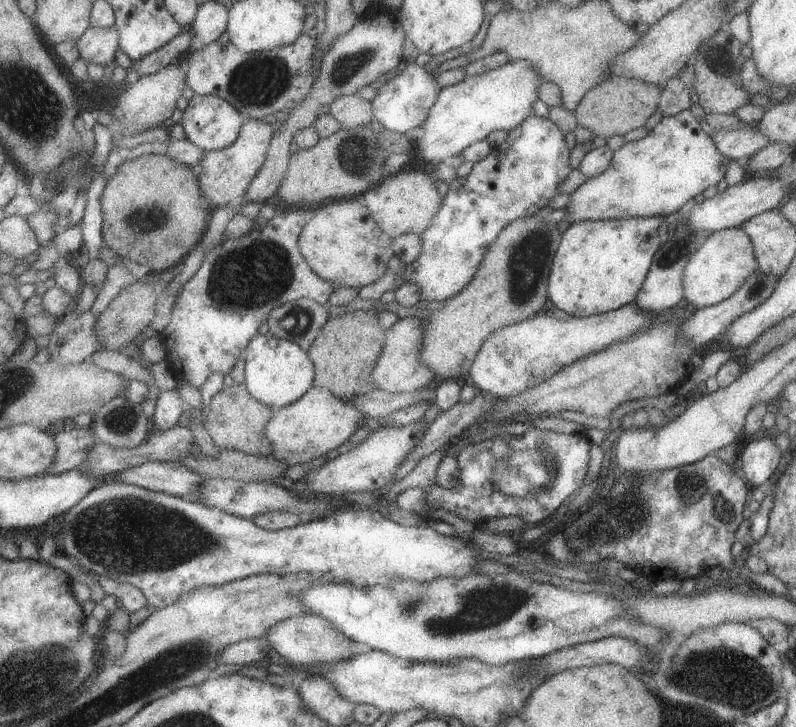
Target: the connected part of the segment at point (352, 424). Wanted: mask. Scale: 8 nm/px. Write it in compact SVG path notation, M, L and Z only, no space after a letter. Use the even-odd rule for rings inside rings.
M314 387L294 404L281 408L267 424L265 434L271 440L273 456L287 466L294 466L324 457L331 450L343 446L357 429L364 426L365 420L353 402L335 396L325 388Z

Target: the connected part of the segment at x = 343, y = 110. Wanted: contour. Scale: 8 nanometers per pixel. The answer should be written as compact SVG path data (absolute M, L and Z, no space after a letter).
M357 93L337 98L330 105L330 113L341 122L344 128L349 130L360 125L370 124L374 119L371 100L359 96Z

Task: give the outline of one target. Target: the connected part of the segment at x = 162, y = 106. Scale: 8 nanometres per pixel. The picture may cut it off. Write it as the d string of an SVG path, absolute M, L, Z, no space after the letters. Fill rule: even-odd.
M185 59L163 68L156 74L142 76L134 85L128 86L111 112L115 122L115 128L111 128L113 139L133 137L133 132L142 133L160 125L169 126L170 118L177 110L177 100L183 96L185 86L188 86Z

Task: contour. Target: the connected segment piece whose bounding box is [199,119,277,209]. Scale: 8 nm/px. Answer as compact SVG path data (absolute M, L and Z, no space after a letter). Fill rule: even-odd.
M250 119L242 128L239 140L223 150L205 151L199 168L200 185L206 204L212 207L225 207L227 204L240 204L243 196L251 187L255 176L267 162L271 140L277 130L277 124L267 124L262 119Z

